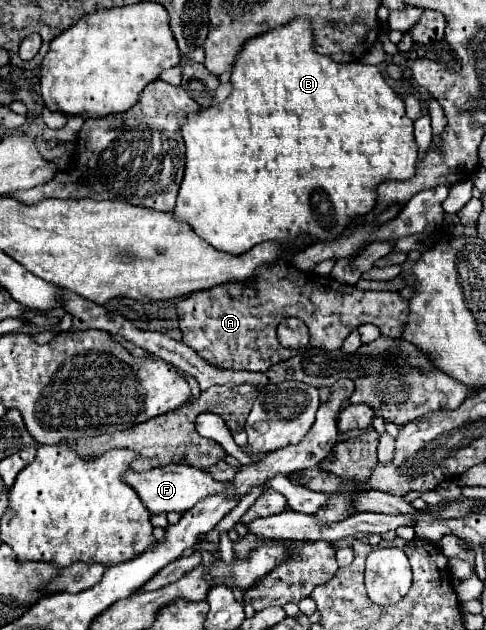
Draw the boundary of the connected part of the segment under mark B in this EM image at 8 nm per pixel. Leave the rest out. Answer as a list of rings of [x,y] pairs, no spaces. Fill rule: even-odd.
[[[307,19],[291,21],[289,25],[277,27],[269,33],[263,33],[247,41],[233,65],[231,83],[233,83],[233,93],[225,99],[225,103],[209,109],[201,109],[199,113],[195,113],[195,117],[187,117],[181,127],[187,145],[187,163],[185,163],[179,197],[173,209],[173,217],[177,217],[177,221],[189,223],[193,233],[197,233],[211,247],[233,255],[241,255],[263,241],[275,241],[279,245],[313,245],[321,241],[325,243],[335,241],[337,237],[343,237],[351,227],[357,225],[357,217],[363,217],[375,209],[377,187],[381,185],[381,181],[389,181],[389,179],[403,181],[415,175],[419,147],[413,137],[413,121],[407,119],[405,115],[403,99],[385,83],[377,67],[361,65],[361,63],[335,63],[329,57],[315,53],[313,31]]]

